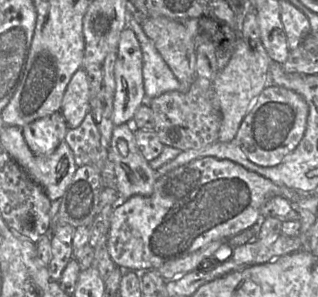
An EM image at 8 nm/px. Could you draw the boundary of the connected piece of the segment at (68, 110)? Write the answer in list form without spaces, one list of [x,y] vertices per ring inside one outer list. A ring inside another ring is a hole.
[[[84,68],[72,76],[64,93],[60,113],[69,128],[77,128],[90,113],[91,90]]]

